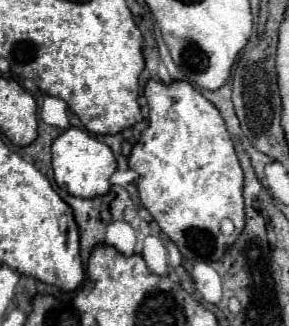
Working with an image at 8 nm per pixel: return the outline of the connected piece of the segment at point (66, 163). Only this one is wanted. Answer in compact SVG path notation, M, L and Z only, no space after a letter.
M70 127L52 143L52 167L54 167L54 181L58 187L64 187L74 197L88 199L108 193L110 175L116 171L116 159L106 143L98 141L84 129Z

